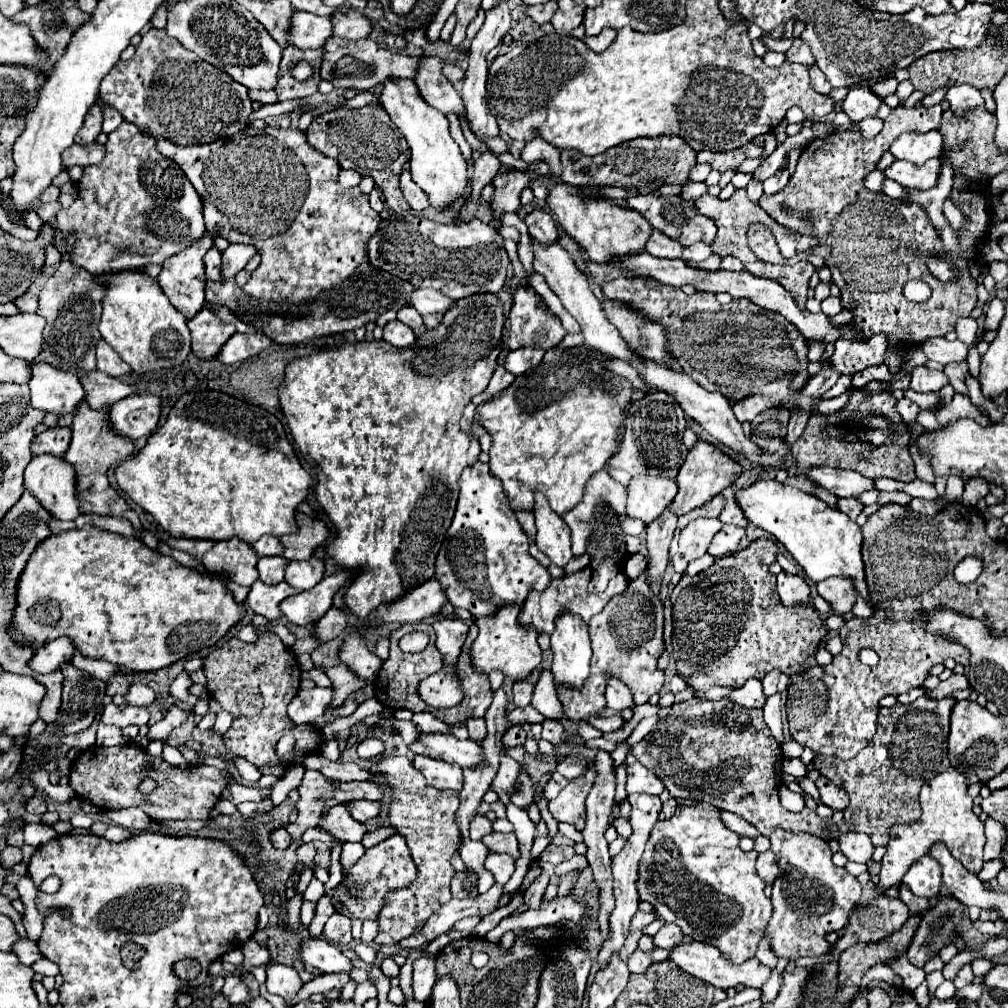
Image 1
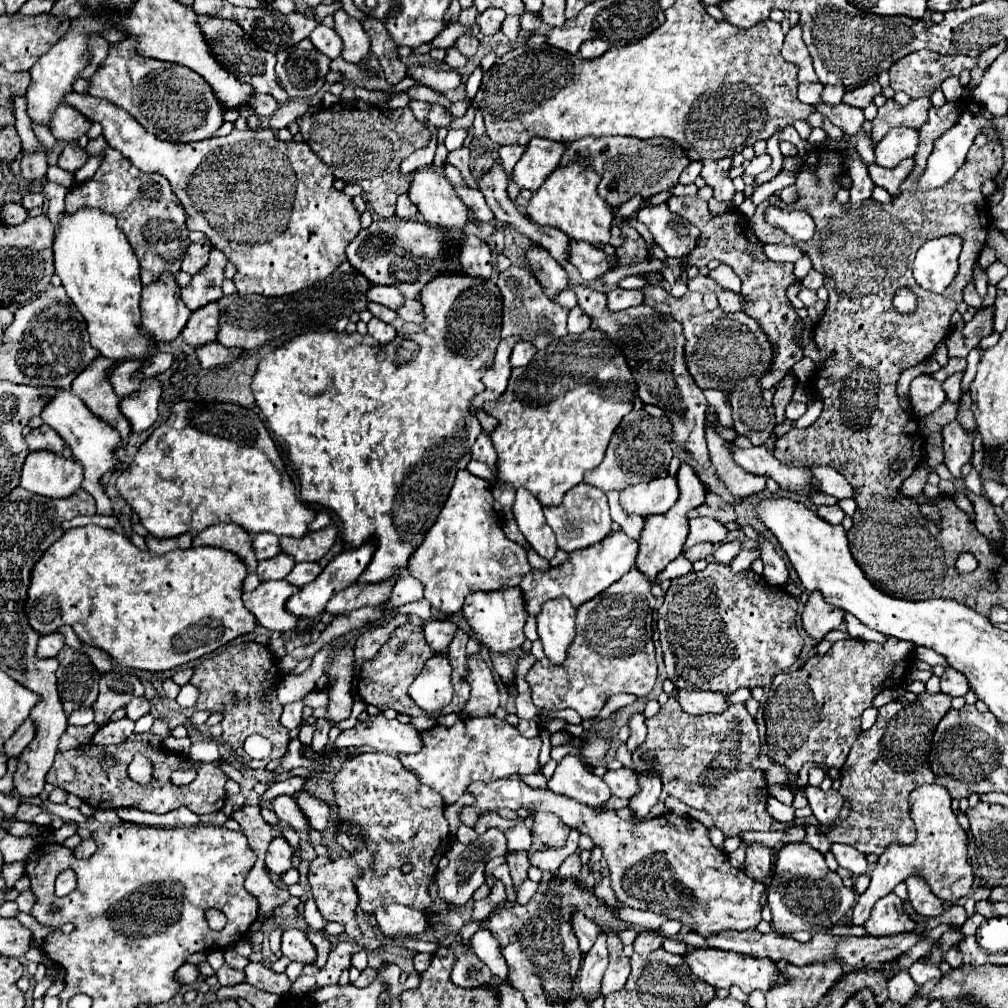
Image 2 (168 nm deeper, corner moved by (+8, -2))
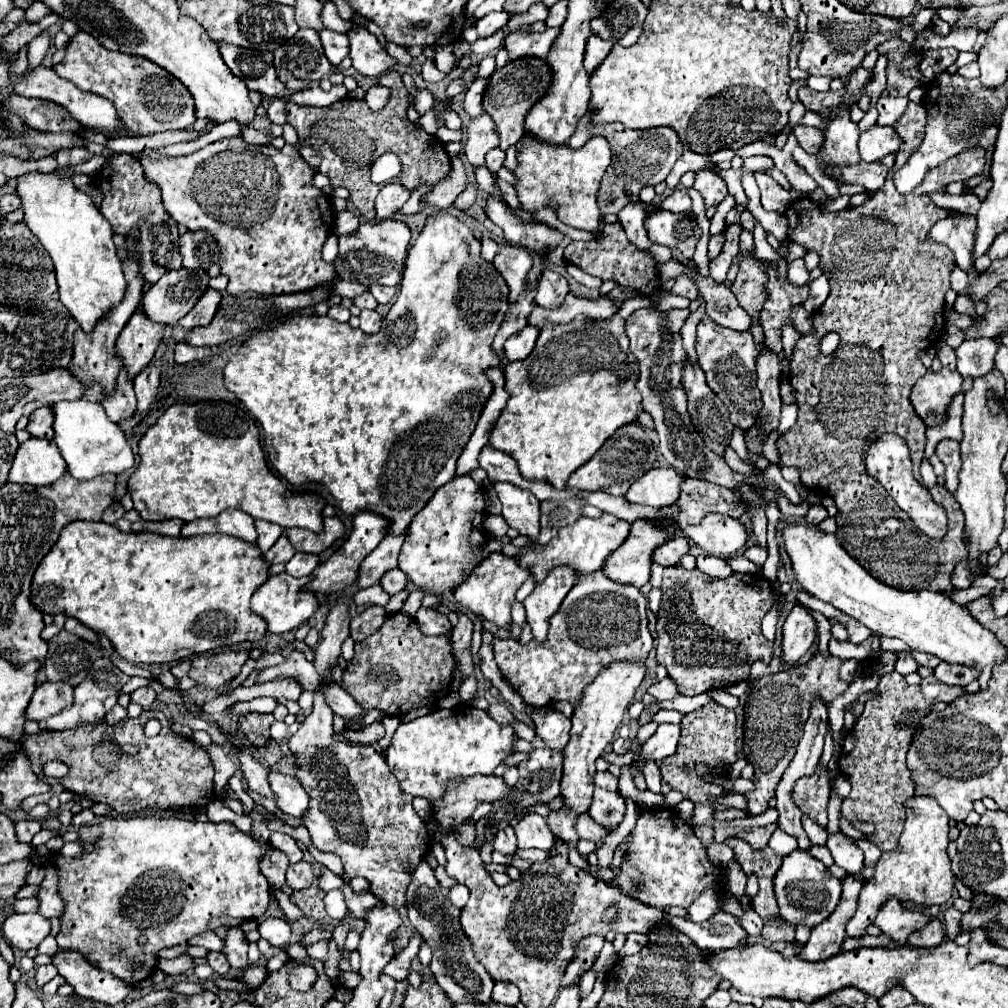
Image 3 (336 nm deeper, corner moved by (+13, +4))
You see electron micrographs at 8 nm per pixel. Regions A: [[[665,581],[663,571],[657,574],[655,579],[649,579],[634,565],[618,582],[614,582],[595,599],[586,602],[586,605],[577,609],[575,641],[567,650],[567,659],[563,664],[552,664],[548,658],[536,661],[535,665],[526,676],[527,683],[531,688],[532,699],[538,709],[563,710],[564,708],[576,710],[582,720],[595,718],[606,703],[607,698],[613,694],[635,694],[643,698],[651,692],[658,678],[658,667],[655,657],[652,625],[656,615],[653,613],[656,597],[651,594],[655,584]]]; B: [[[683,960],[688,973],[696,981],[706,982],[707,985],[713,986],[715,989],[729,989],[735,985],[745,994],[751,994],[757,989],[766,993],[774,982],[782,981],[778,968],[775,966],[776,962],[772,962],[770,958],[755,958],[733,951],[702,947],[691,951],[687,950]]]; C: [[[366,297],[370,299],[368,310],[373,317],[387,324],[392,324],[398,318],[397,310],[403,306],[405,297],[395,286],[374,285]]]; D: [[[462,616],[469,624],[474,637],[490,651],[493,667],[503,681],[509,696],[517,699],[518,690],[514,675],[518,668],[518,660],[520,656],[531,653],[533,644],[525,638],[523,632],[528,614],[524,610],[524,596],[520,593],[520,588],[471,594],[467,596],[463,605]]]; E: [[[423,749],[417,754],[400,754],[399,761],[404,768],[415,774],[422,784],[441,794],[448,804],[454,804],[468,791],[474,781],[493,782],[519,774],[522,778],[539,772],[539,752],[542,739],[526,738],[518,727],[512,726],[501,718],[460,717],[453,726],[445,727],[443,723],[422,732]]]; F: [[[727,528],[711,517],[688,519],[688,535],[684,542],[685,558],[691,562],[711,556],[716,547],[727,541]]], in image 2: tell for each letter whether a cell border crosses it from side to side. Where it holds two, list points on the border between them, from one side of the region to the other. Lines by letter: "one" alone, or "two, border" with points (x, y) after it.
A: one
B: one
C: two, border (370, 302), (383, 303), (395, 311)
D: two, border (526, 639), (520, 647), (512, 651), (506, 653), (490, 652)
E: one
F: two, border (717, 545), (705, 540), (684, 551)

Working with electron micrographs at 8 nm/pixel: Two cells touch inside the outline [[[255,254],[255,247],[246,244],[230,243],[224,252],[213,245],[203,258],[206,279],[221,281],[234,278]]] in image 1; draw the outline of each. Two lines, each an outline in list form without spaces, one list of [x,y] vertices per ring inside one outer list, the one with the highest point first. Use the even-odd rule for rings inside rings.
[[[230,243],[228,248],[221,252],[220,276],[222,276],[222,280],[228,280],[238,275],[239,271],[245,269],[246,264],[255,254],[254,246]]]
[[[213,245],[203,258],[206,279],[213,281],[221,281],[221,252]]]

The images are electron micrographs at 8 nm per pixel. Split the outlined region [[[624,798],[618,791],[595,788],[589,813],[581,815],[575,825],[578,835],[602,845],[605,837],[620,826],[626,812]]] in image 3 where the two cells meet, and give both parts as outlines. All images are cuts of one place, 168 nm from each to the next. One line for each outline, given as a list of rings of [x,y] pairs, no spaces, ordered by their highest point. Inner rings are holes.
[[[595,788],[592,803],[589,809],[590,819],[604,827],[608,833],[616,830],[624,820],[626,812],[624,798],[618,791]]]
[[[589,813],[579,816],[575,827],[581,838],[590,839],[597,845],[602,845],[609,834],[604,827],[599,827],[598,823],[594,823],[594,820],[590,819]]]

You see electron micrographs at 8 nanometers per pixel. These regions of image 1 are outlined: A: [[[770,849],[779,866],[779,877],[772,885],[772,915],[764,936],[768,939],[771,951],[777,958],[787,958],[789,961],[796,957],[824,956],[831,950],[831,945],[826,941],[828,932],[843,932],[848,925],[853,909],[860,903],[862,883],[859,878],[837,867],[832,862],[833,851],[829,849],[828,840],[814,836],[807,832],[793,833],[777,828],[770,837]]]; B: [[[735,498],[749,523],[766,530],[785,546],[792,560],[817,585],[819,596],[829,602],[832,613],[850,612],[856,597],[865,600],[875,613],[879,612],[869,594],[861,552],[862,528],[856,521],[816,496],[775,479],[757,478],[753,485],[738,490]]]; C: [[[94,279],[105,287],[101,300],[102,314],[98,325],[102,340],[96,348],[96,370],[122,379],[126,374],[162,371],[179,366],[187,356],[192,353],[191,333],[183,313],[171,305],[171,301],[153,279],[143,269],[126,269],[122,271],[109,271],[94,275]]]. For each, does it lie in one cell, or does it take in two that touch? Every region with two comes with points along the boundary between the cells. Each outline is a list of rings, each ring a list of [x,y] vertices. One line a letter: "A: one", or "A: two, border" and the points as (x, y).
A: one
B: two, border (816, 584), (826, 577), (846, 577), (851, 582), (853, 593), (856, 596)
C: two, border (102, 340), (130, 367), (132, 372)

